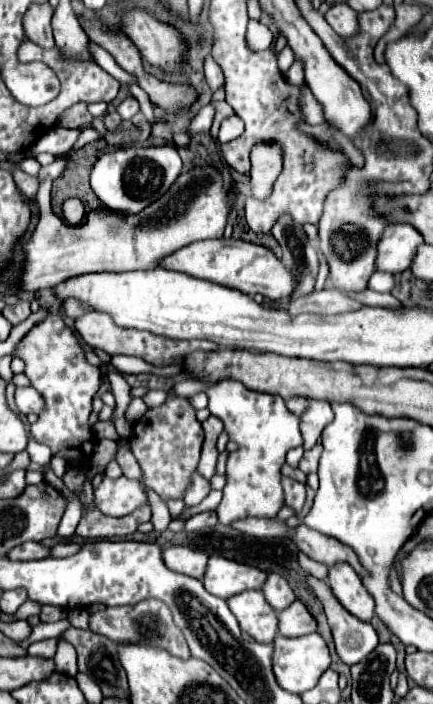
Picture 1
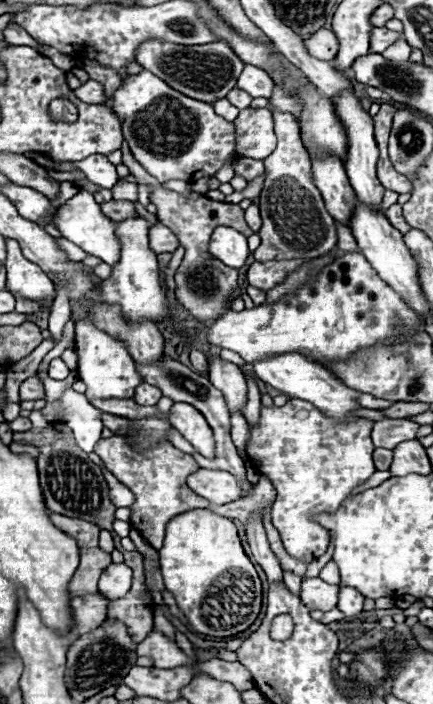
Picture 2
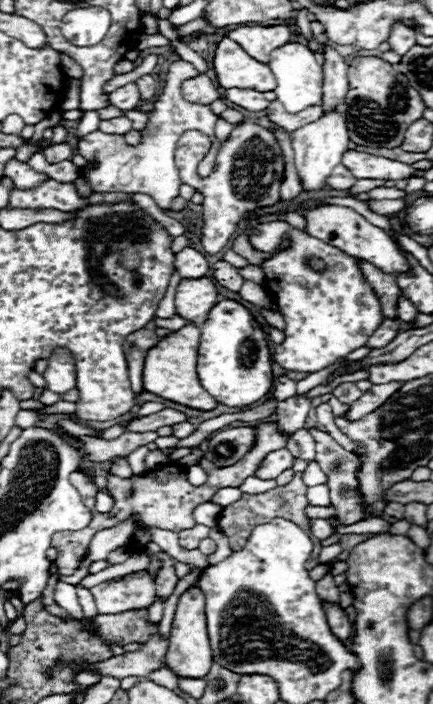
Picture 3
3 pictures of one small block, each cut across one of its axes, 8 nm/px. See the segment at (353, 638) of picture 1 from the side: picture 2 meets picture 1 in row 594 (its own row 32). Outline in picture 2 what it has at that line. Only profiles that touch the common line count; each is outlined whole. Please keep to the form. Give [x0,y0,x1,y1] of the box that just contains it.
[304,28,338,60]

